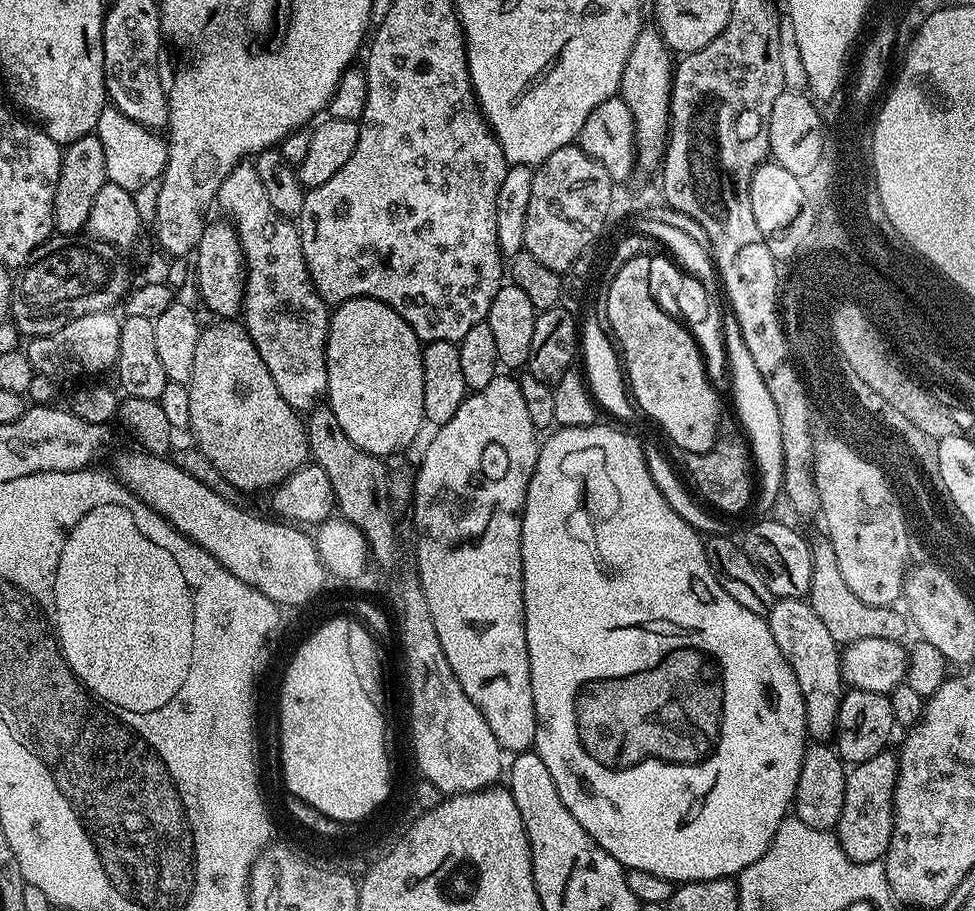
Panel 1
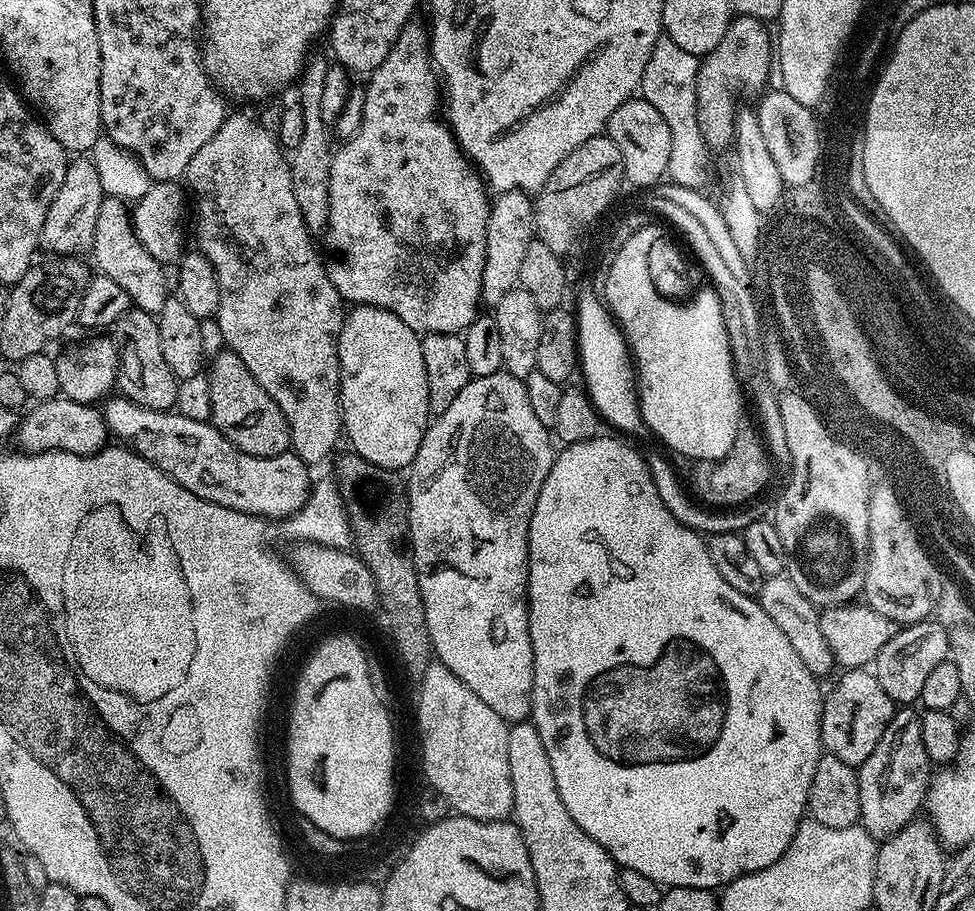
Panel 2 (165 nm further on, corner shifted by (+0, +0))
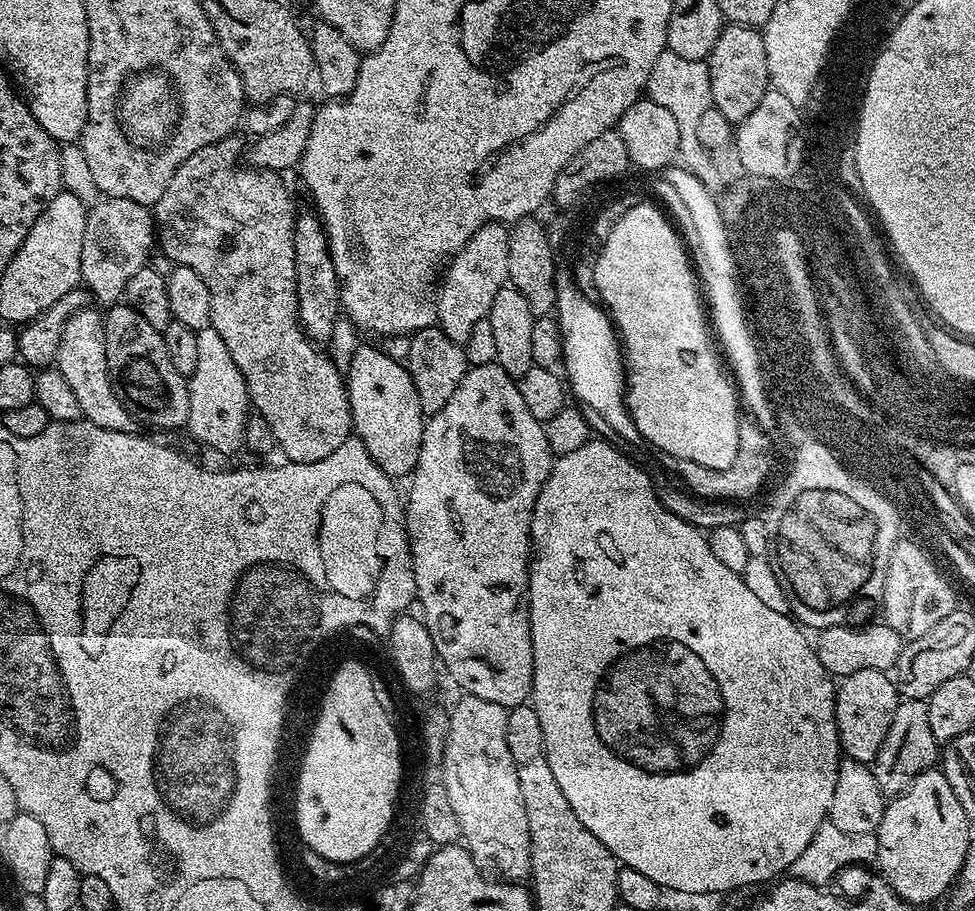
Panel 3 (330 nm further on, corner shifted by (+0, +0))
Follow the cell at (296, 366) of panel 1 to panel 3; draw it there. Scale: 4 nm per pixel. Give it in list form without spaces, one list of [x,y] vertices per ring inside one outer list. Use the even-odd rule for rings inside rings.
[[[233,134],[210,146],[202,146],[202,150],[190,154],[190,158],[186,158],[186,162],[182,162],[182,166],[174,170],[174,178],[170,178],[166,190],[162,190],[158,202],[154,205],[155,239],[158,241],[159,251],[166,253],[172,259],[173,264],[190,266],[190,270],[194,270],[194,274],[200,275],[202,282],[206,282],[206,290],[210,290],[210,314],[212,315],[210,327],[216,331],[218,338],[222,338],[222,342],[226,342],[226,350],[230,350],[230,358],[234,358],[234,366],[238,366],[246,382],[251,407],[268,423],[270,430],[274,430],[277,449],[281,453],[284,451],[283,459],[294,464],[318,462],[322,458],[330,458],[330,454],[334,454],[334,450],[338,450],[338,446],[342,446],[342,442],[346,442],[348,437],[353,435],[352,411],[348,401],[346,380],[341,369],[340,372],[336,369],[335,362],[324,353],[324,350],[309,340],[300,324],[298,298],[296,297],[296,271],[294,270],[294,226],[298,209],[292,201],[291,194],[288,193],[287,186],[284,185],[285,177],[279,172],[271,172],[265,168],[253,168],[242,162],[246,144],[243,144],[238,137],[239,135]]]

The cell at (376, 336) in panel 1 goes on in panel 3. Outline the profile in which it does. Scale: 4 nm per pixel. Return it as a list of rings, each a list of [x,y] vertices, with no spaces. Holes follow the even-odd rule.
[[[360,348],[346,368],[352,431],[387,476],[407,477],[418,462],[426,417],[407,367],[380,348]]]

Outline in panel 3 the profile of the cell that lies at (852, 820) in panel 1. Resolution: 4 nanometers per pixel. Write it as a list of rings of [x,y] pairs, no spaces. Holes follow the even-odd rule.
[[[901,699],[894,710],[894,722],[890,722],[890,731],[882,742],[882,750],[878,750],[875,760],[870,767],[874,778],[878,778],[878,786],[885,797],[891,798],[896,793],[906,790],[918,774],[933,767],[938,760],[938,741],[930,731],[930,714],[927,700]]]

